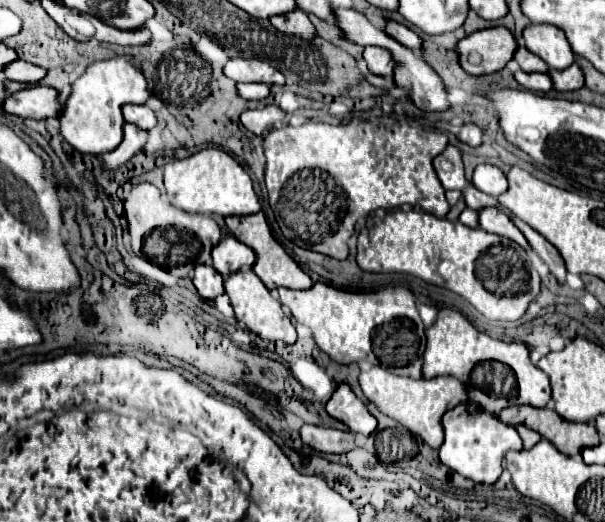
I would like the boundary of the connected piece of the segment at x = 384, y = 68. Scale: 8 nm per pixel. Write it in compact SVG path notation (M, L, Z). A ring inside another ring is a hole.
M366 46L364 50L364 60L368 64L368 70L372 74L378 76L392 76L394 74L394 58L386 48L378 48L378 46Z

